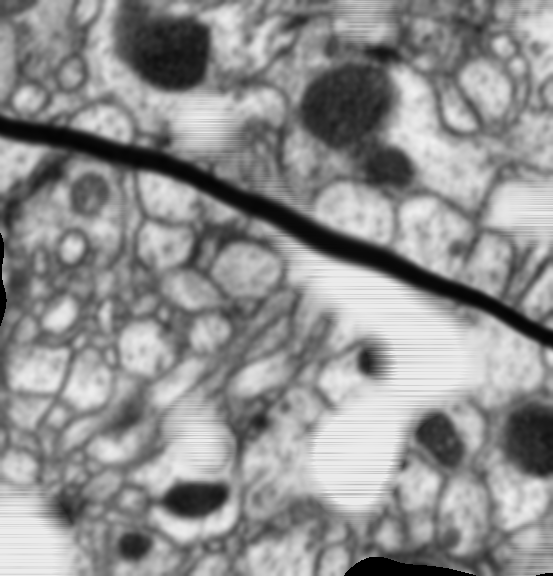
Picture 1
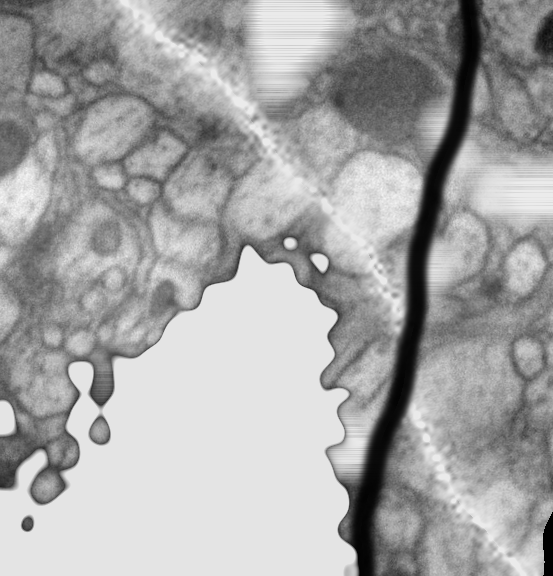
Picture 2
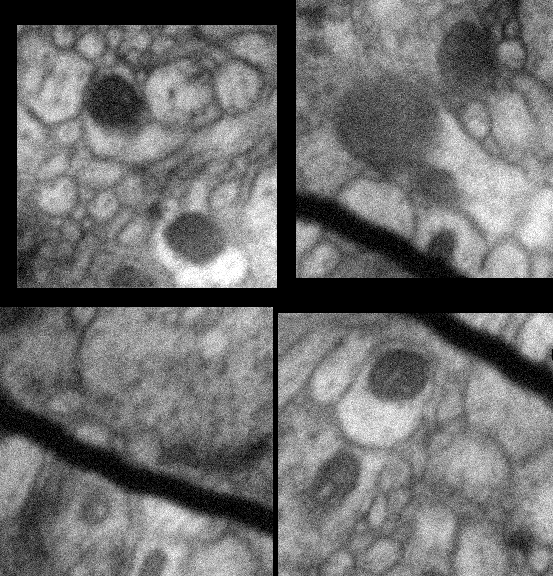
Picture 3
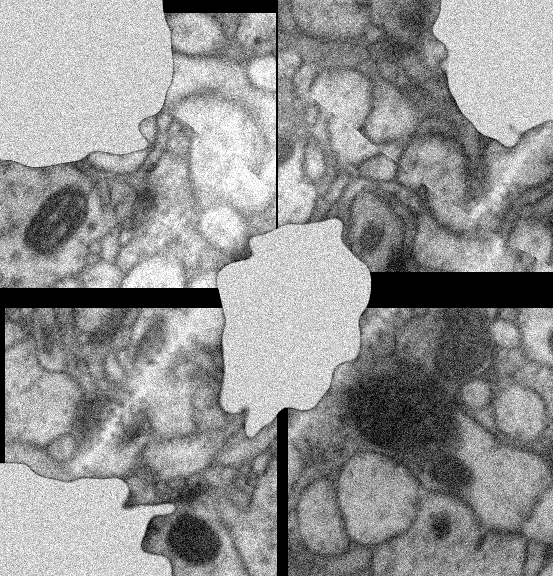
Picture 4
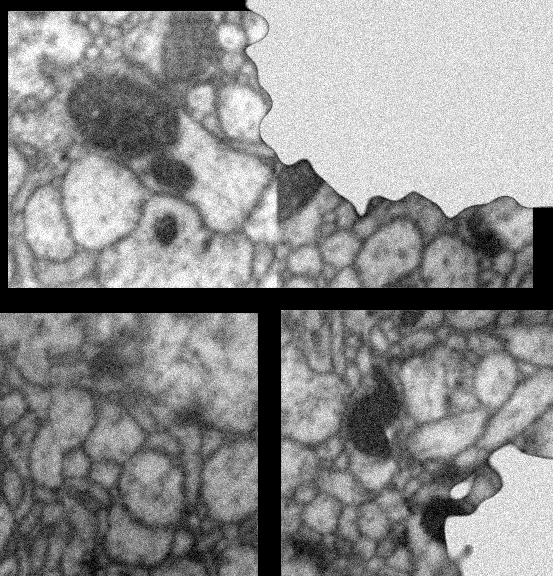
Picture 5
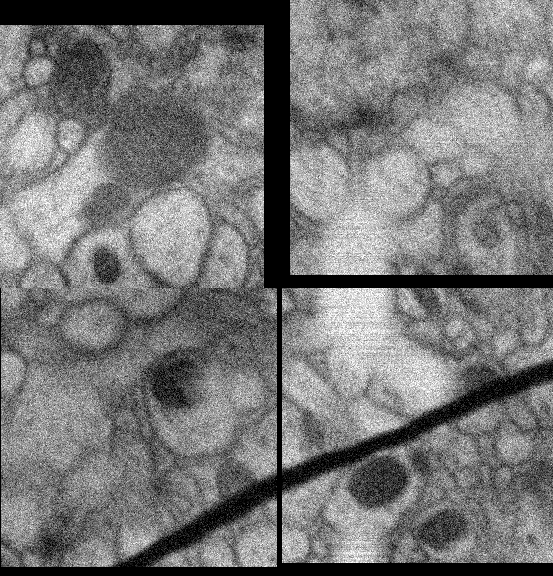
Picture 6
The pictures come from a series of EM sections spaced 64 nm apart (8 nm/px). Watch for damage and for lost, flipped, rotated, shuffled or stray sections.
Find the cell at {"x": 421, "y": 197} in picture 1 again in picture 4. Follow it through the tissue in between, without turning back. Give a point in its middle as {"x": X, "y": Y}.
{"x": 417, "y": 568}

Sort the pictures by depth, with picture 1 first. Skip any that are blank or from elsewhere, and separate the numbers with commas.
1, 2, 3, 6, 5, 4

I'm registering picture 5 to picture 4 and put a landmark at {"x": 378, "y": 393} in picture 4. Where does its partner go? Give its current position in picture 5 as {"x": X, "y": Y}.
{"x": 104, "y": 97}

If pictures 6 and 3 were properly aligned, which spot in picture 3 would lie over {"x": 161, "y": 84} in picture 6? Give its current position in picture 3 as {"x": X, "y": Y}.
{"x": 387, "y": 68}

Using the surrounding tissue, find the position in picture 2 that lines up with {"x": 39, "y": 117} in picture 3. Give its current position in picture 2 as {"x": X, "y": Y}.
{"x": 29, "y": 411}

